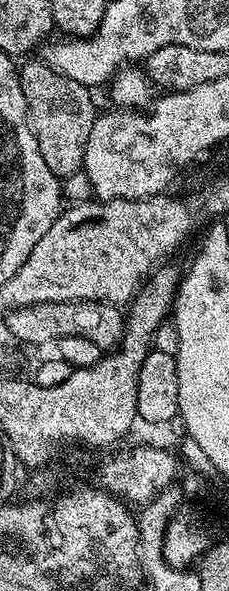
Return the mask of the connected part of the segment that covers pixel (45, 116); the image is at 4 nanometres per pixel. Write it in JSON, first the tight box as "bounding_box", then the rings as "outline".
{"bounding_box":[18,58,98,178],"outline":[[[40,58],[25,59],[18,71],[28,107],[28,124],[38,142],[38,150],[42,150],[46,166],[50,166],[50,170],[61,178],[79,173],[84,166],[86,142],[90,142],[90,130],[94,130],[98,115],[96,104],[92,101],[93,93],[82,86],[82,82],[74,82],[74,78],[58,74],[58,70]]]}

